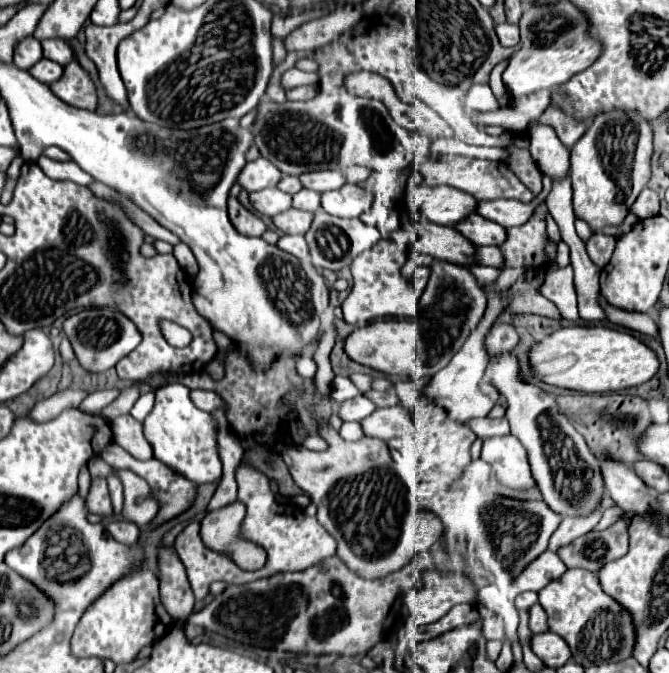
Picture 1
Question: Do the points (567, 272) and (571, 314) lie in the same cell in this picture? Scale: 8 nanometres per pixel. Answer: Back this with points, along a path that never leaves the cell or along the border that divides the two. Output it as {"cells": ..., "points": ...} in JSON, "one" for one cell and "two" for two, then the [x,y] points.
{"cells":"one","points":[[565,294]]}

